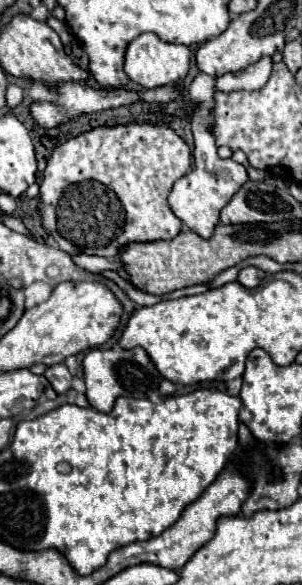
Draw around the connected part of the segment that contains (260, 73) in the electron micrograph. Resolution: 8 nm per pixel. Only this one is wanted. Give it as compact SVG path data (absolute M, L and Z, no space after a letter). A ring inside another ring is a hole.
M261 57L261 61L249 65L243 71L237 73L225 73L221 77L217 77L217 89L231 93L231 91L253 91L253 89L261 89L265 85L265 81L269 79L273 61L271 57Z

